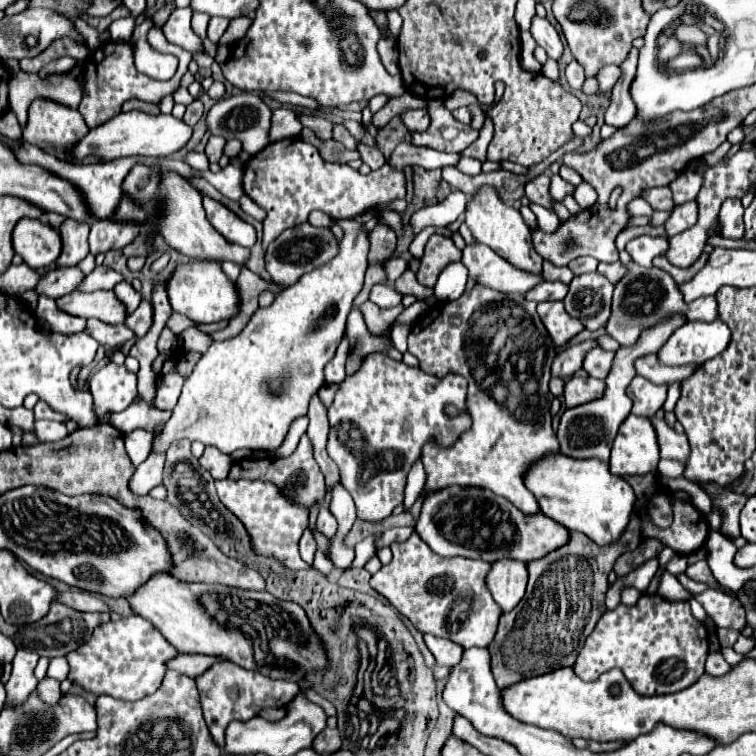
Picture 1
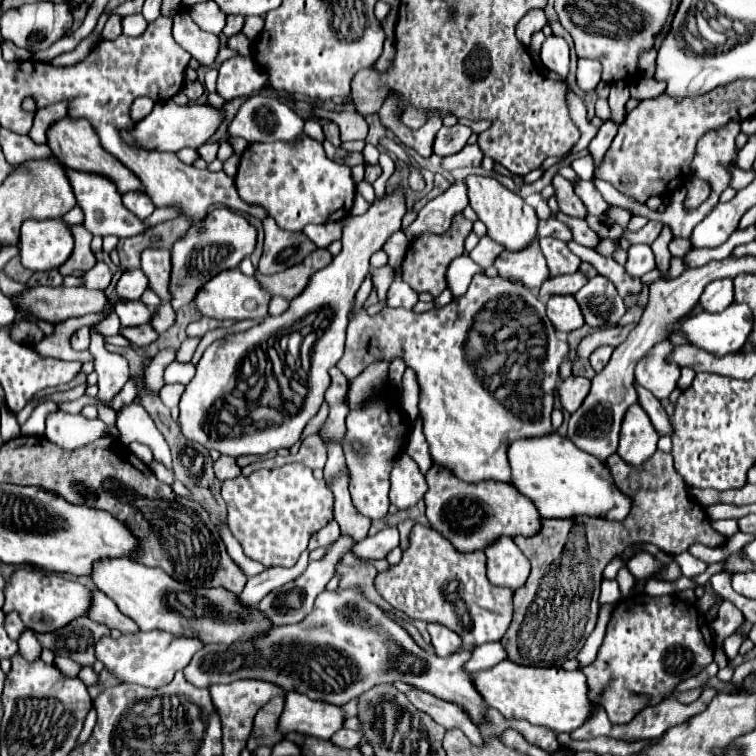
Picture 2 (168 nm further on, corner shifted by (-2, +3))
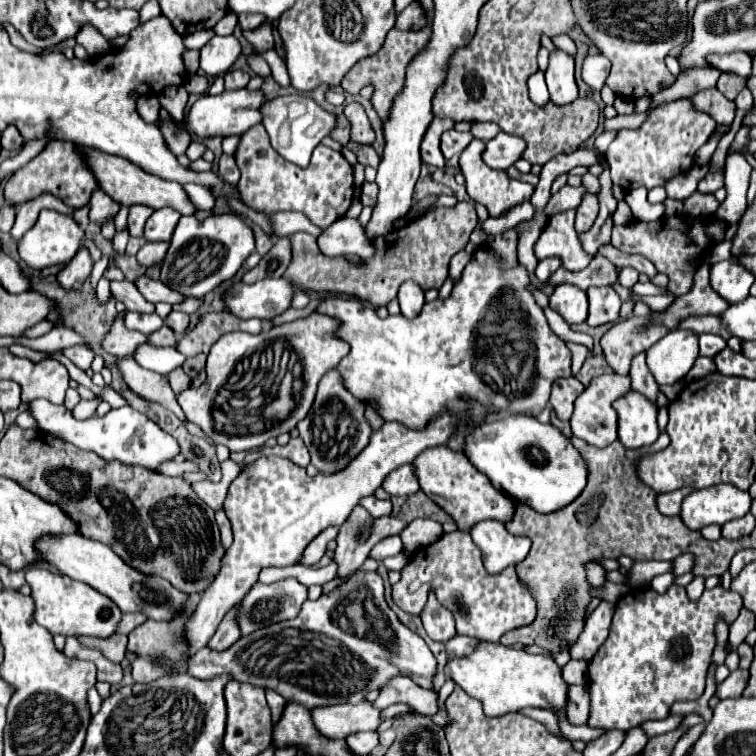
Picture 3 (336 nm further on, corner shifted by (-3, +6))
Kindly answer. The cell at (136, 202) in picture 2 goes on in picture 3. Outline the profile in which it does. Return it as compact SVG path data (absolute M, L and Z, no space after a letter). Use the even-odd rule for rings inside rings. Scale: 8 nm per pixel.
M132 206L130 208L130 216L128 216L130 236L136 236L136 238L142 238L144 236L144 224L150 218L152 212L154 210L148 208L148 206Z

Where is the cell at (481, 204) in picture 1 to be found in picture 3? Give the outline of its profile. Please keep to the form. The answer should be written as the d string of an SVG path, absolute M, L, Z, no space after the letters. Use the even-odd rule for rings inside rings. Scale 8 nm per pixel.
M472 140L470 146L460 154L460 168L462 168L462 174L466 178L468 196L472 200L476 200L478 204L484 204L488 208L490 216L498 218L508 208L512 208L516 204L522 204L524 200L530 200L530 196L534 192L534 186L528 184L528 182L520 182L520 180L510 178L504 170L492 170L492 168L488 168L484 164L484 160L482 160L482 152L484 152L484 142L482 140Z

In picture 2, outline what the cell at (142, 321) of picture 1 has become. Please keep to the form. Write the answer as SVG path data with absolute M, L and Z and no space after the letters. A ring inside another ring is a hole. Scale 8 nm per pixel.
M163 301L163 303L155 309L155 313L153 313L153 317L151 317L151 327L153 327L157 333L163 333L163 331L173 323L173 319L175 319L175 311L173 311L171 303Z

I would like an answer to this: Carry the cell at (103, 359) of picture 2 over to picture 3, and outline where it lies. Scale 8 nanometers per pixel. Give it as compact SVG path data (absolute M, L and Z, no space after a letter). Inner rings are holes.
M102 276L97 284L96 294L98 298L98 302L102 302L102 304L106 304L111 297L109 285L109 279Z

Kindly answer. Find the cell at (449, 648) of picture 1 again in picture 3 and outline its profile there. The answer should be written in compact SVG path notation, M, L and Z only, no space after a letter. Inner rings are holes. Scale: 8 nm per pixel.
M436 598L428 600L428 604L424 606L424 612L420 614L420 618L422 618L426 634L432 640L436 640L436 642L448 642L450 638L456 636L452 614Z

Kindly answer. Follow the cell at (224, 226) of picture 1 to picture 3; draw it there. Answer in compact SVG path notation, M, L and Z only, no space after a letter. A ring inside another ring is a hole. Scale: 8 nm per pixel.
M214 214L204 220L198 220L196 216L182 216L176 232L172 234L170 248L162 260L160 280L184 296L202 298L216 286L232 280L232 276L240 270L240 266L252 252L252 228L240 216Z

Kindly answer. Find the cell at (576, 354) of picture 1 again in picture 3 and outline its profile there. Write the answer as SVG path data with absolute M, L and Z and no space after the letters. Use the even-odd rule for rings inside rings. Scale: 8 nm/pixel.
M706 262L700 266L700 270L694 276L694 288L688 294L678 296L674 302L676 304L670 306L670 312L658 314L660 322L664 322L672 330L676 328L676 322L686 316L720 314L724 312L724 308L728 308L724 298L716 294L716 290L710 286L710 264Z

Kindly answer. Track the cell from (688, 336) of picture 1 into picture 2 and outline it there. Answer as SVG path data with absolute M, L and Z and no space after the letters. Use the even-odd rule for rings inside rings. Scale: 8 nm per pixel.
M731 303L725 311L721 313L697 313L697 315L691 315L687 317L683 323L681 323L681 329L679 333L689 341L689 345L693 347L699 347L703 351L711 351L713 355L727 355L727 353L735 353L739 351L745 341L747 341L747 335L751 331L751 325L753 325L753 313L749 309L749 305L745 303Z

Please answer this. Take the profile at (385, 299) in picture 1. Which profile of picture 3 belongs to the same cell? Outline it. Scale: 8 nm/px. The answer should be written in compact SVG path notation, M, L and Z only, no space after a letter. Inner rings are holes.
M404 282L398 292L398 302L406 318L416 318L420 314L420 308L424 306L424 290L418 284Z

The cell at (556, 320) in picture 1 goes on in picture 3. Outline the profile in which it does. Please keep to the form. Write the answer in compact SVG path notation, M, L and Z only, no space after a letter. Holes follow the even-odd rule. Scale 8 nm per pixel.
M560 284L550 296L550 308L556 310L568 324L582 324L588 316L586 292L572 284Z

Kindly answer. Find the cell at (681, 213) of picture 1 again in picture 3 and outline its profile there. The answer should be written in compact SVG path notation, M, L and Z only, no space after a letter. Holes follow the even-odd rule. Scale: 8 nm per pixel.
M720 170L720 172L708 172L708 174L700 180L698 190L704 192L704 194L712 194L712 192L716 192L716 190L722 188L722 186L724 186L724 170Z

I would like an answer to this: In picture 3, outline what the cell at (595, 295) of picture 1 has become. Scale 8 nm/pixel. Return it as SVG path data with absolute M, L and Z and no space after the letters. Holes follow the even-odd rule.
M610 286L602 288L588 288L588 300L590 300L590 314L588 314L588 324L590 326L602 326L602 324L612 324L618 320L620 312L620 296L614 292Z

